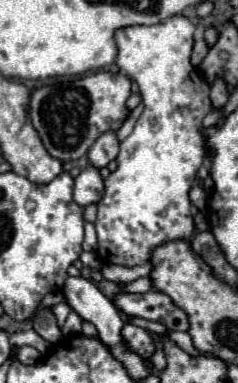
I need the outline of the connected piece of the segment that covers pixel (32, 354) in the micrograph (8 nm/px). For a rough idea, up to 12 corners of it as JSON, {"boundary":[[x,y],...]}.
{"boundary":[[22,346],[18,360],[22,364],[36,364],[40,356],[36,348]]}

